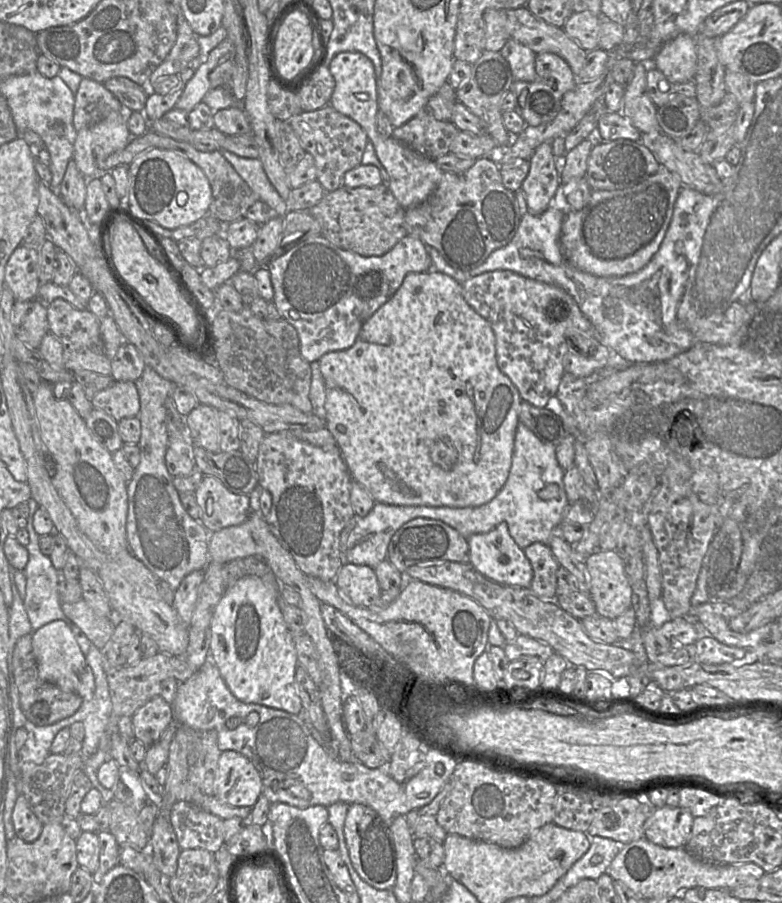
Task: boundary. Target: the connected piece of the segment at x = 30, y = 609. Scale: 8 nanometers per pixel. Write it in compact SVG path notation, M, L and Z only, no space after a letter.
M31 516L29 517L28 524L24 529L29 533L29 543L27 544L27 550L29 552L29 560L26 567L22 570L26 577L26 589L25 597L23 599L26 612L28 614L31 627L33 631L38 630L42 626L51 623L53 621L63 620L67 622L72 628L75 636L80 642L82 651L87 651L90 647L95 647L90 640L80 631L78 627L70 623L66 615L62 611L62 602L59 597L59 586L63 581L63 578L58 583L58 570L52 565L50 556L44 555L39 547L39 537L31 522Z

